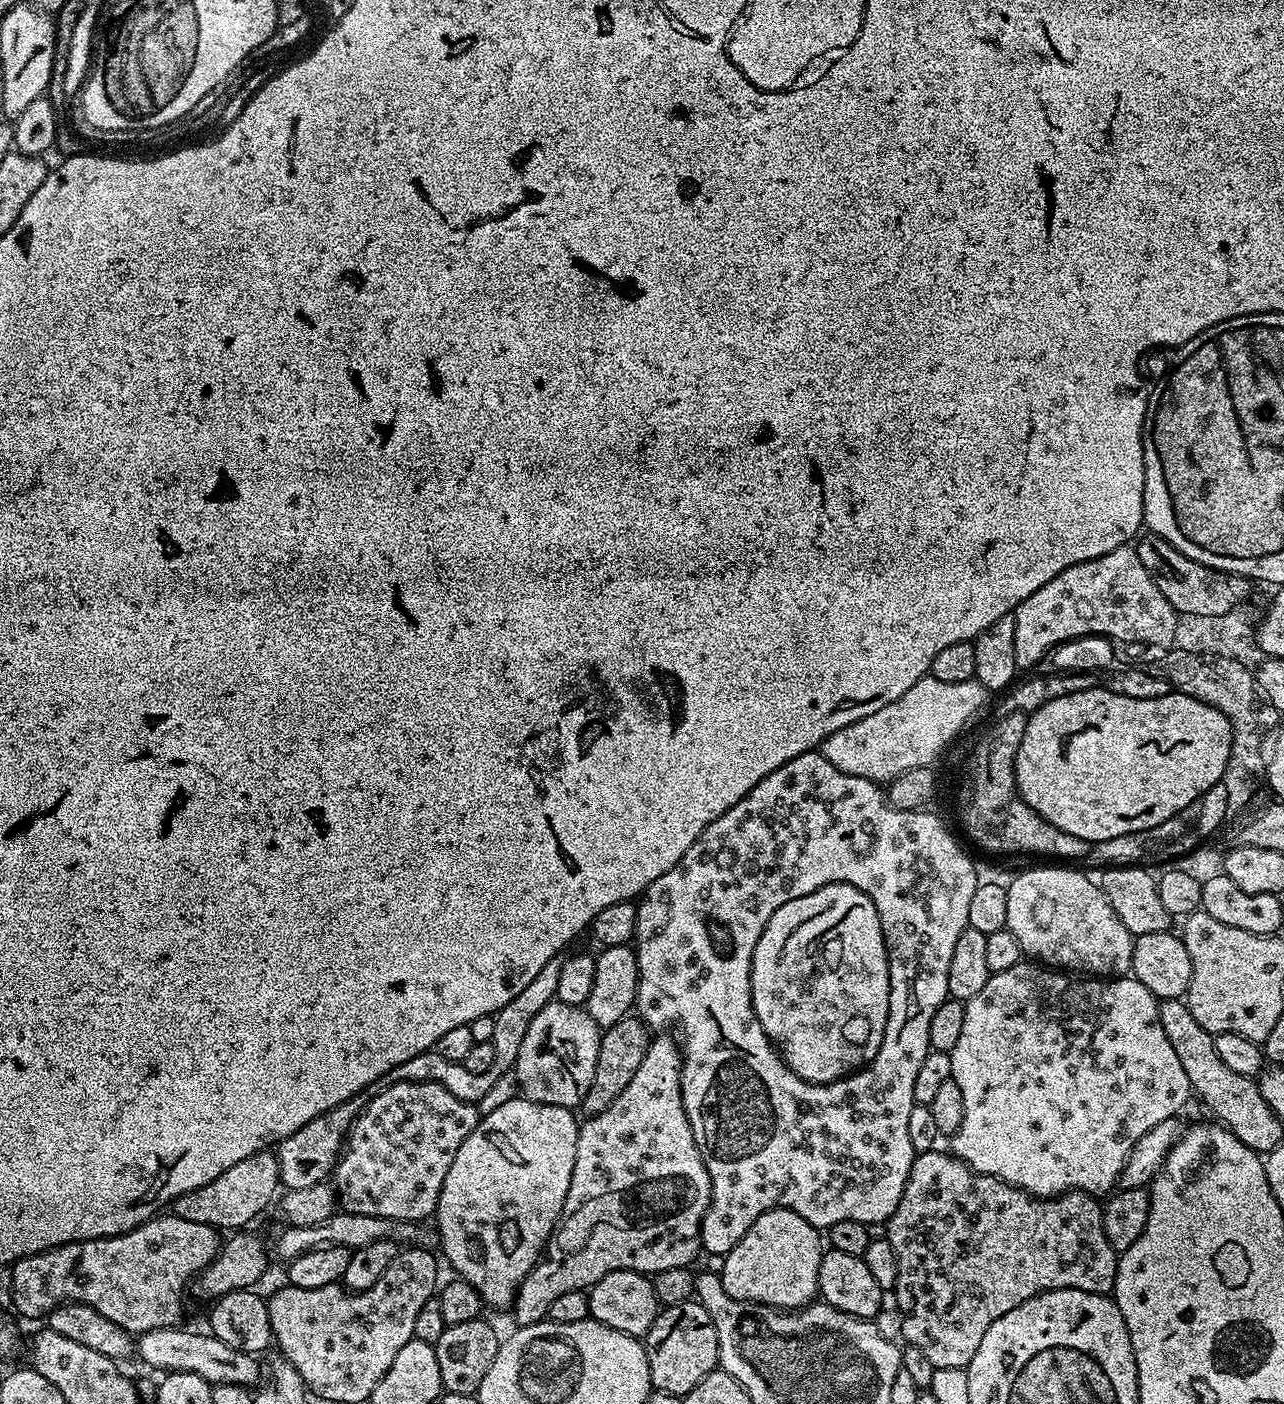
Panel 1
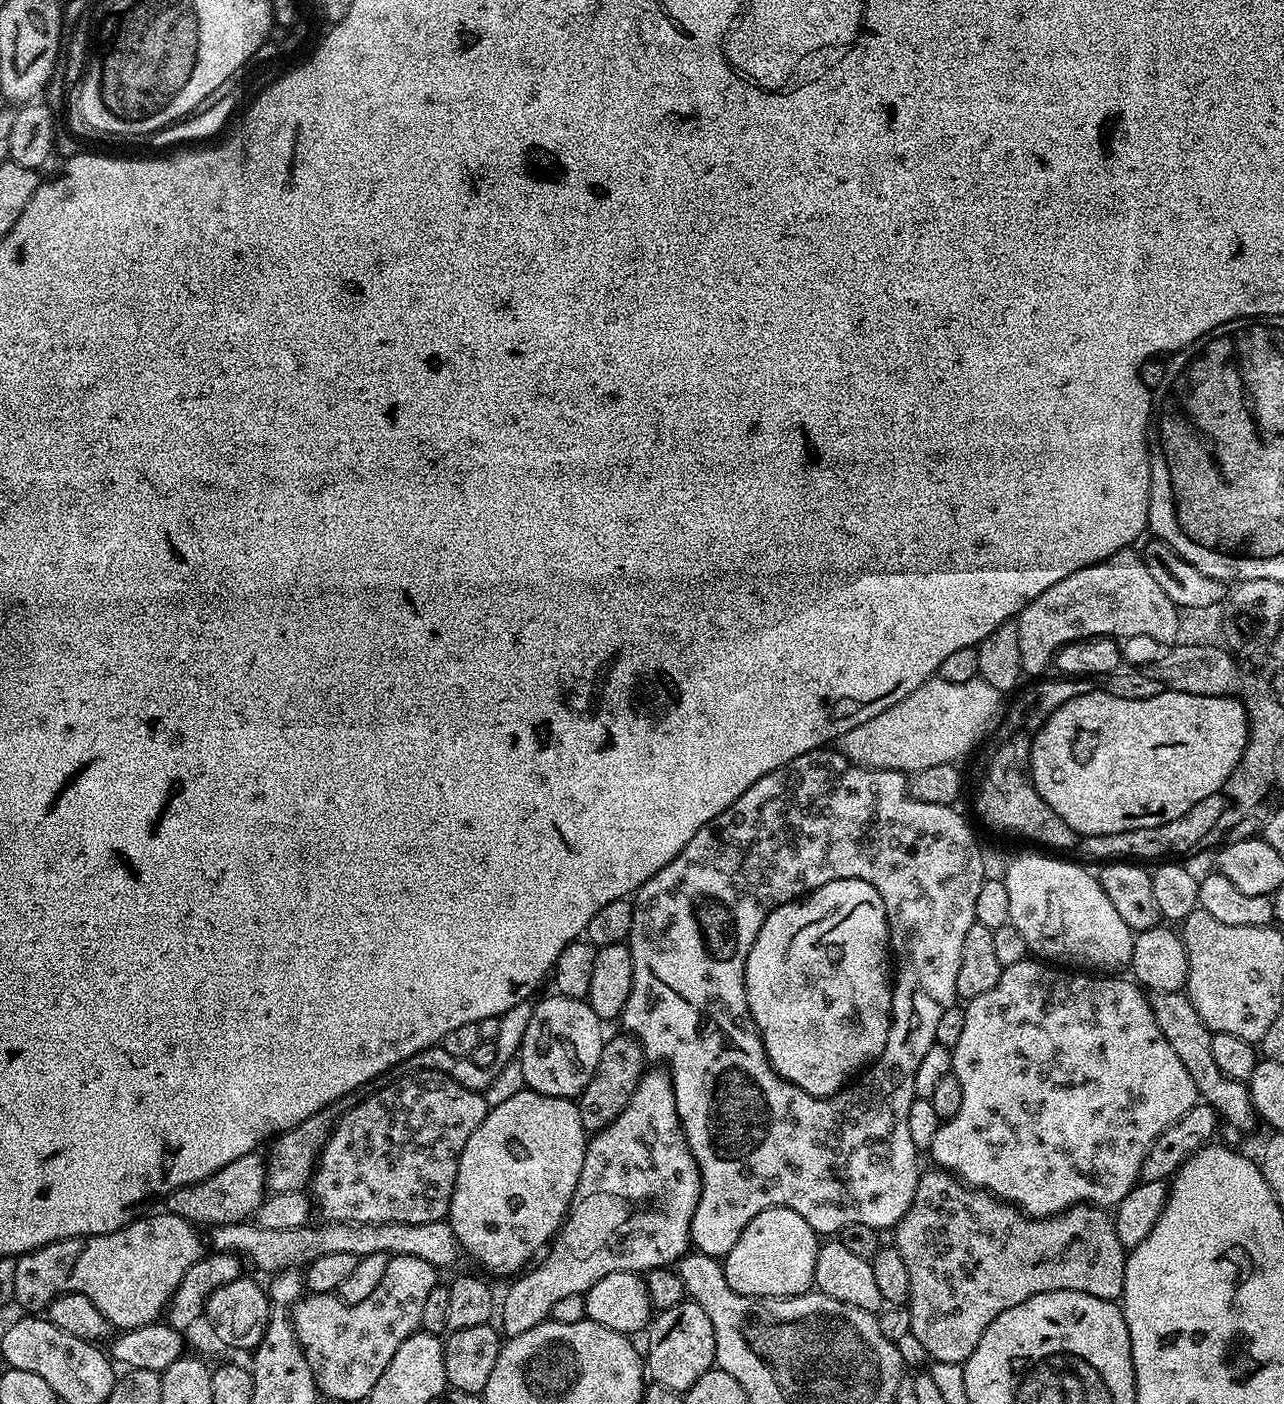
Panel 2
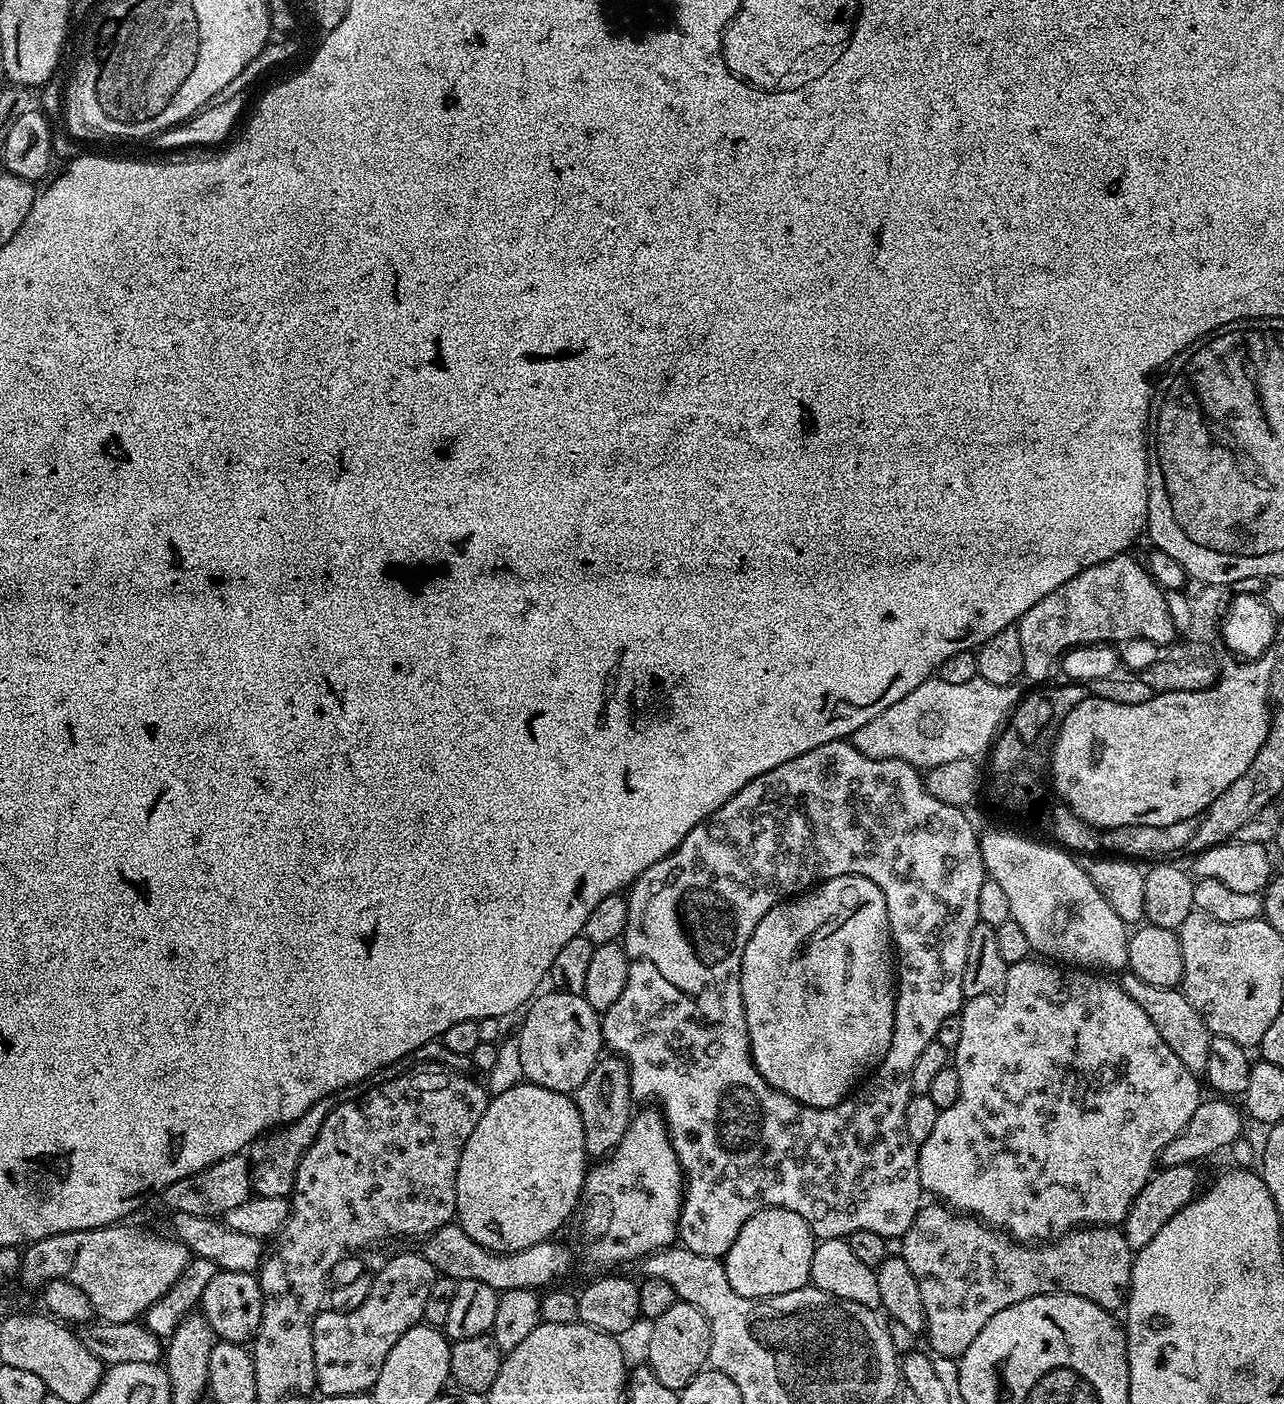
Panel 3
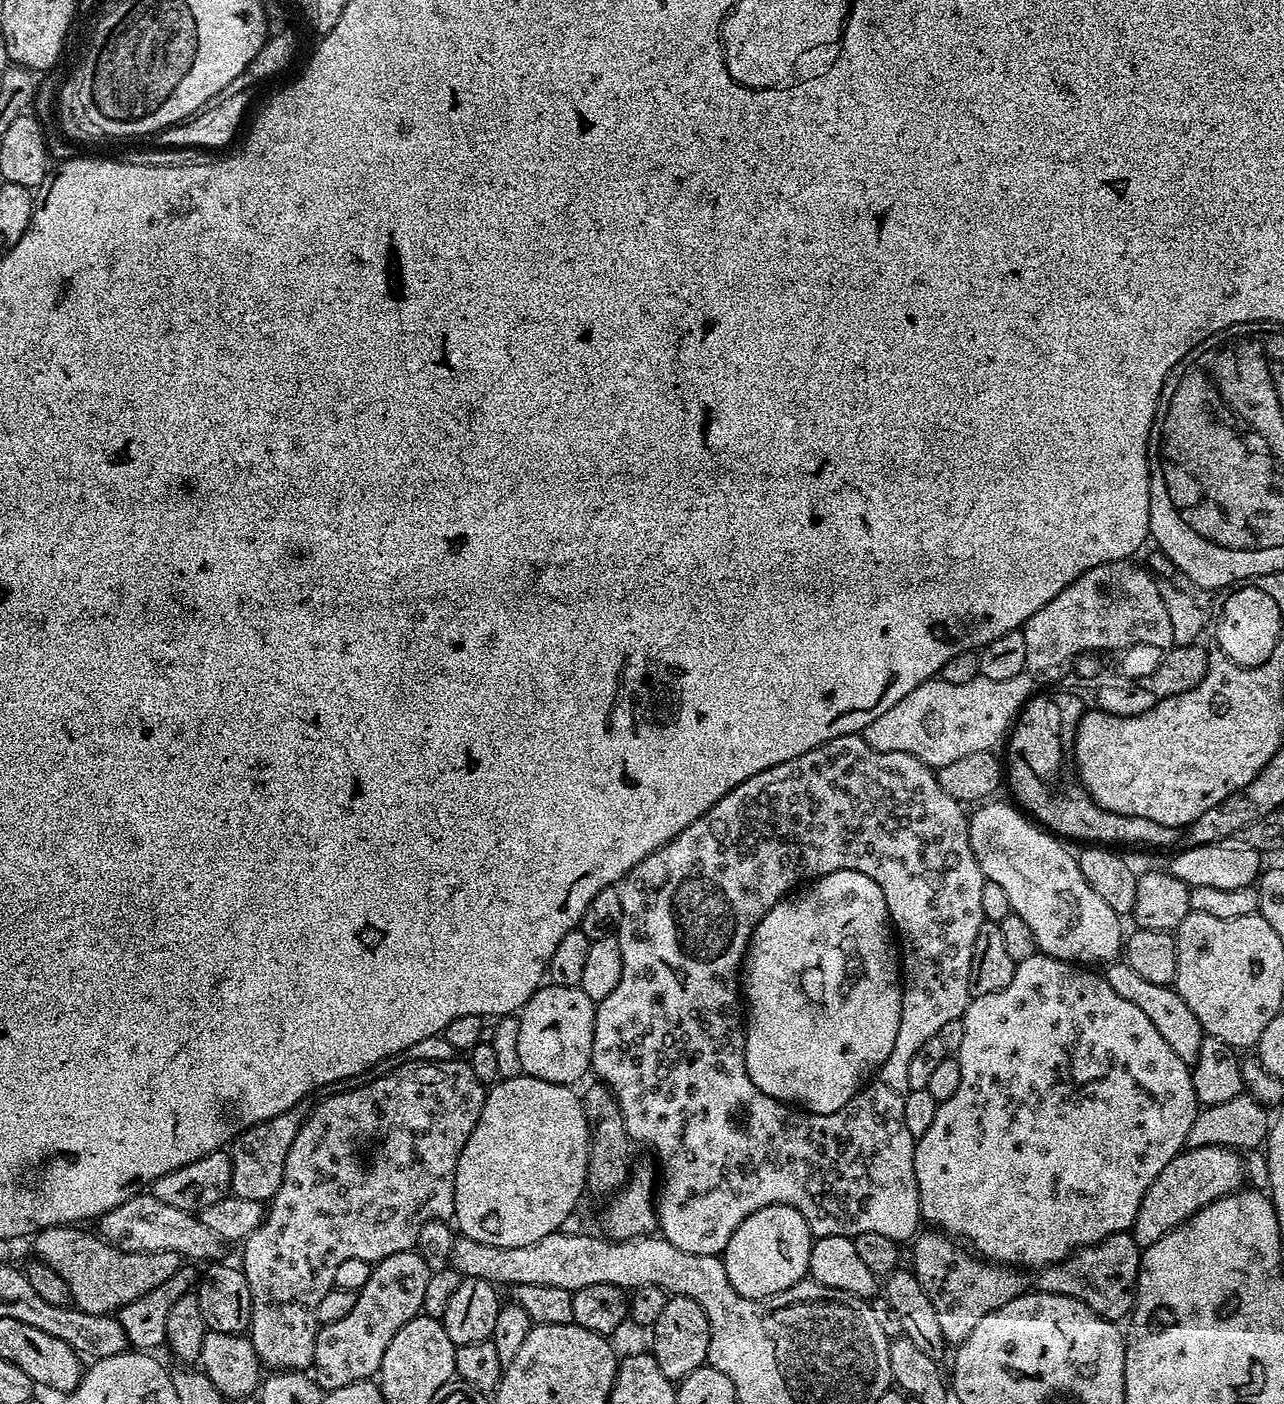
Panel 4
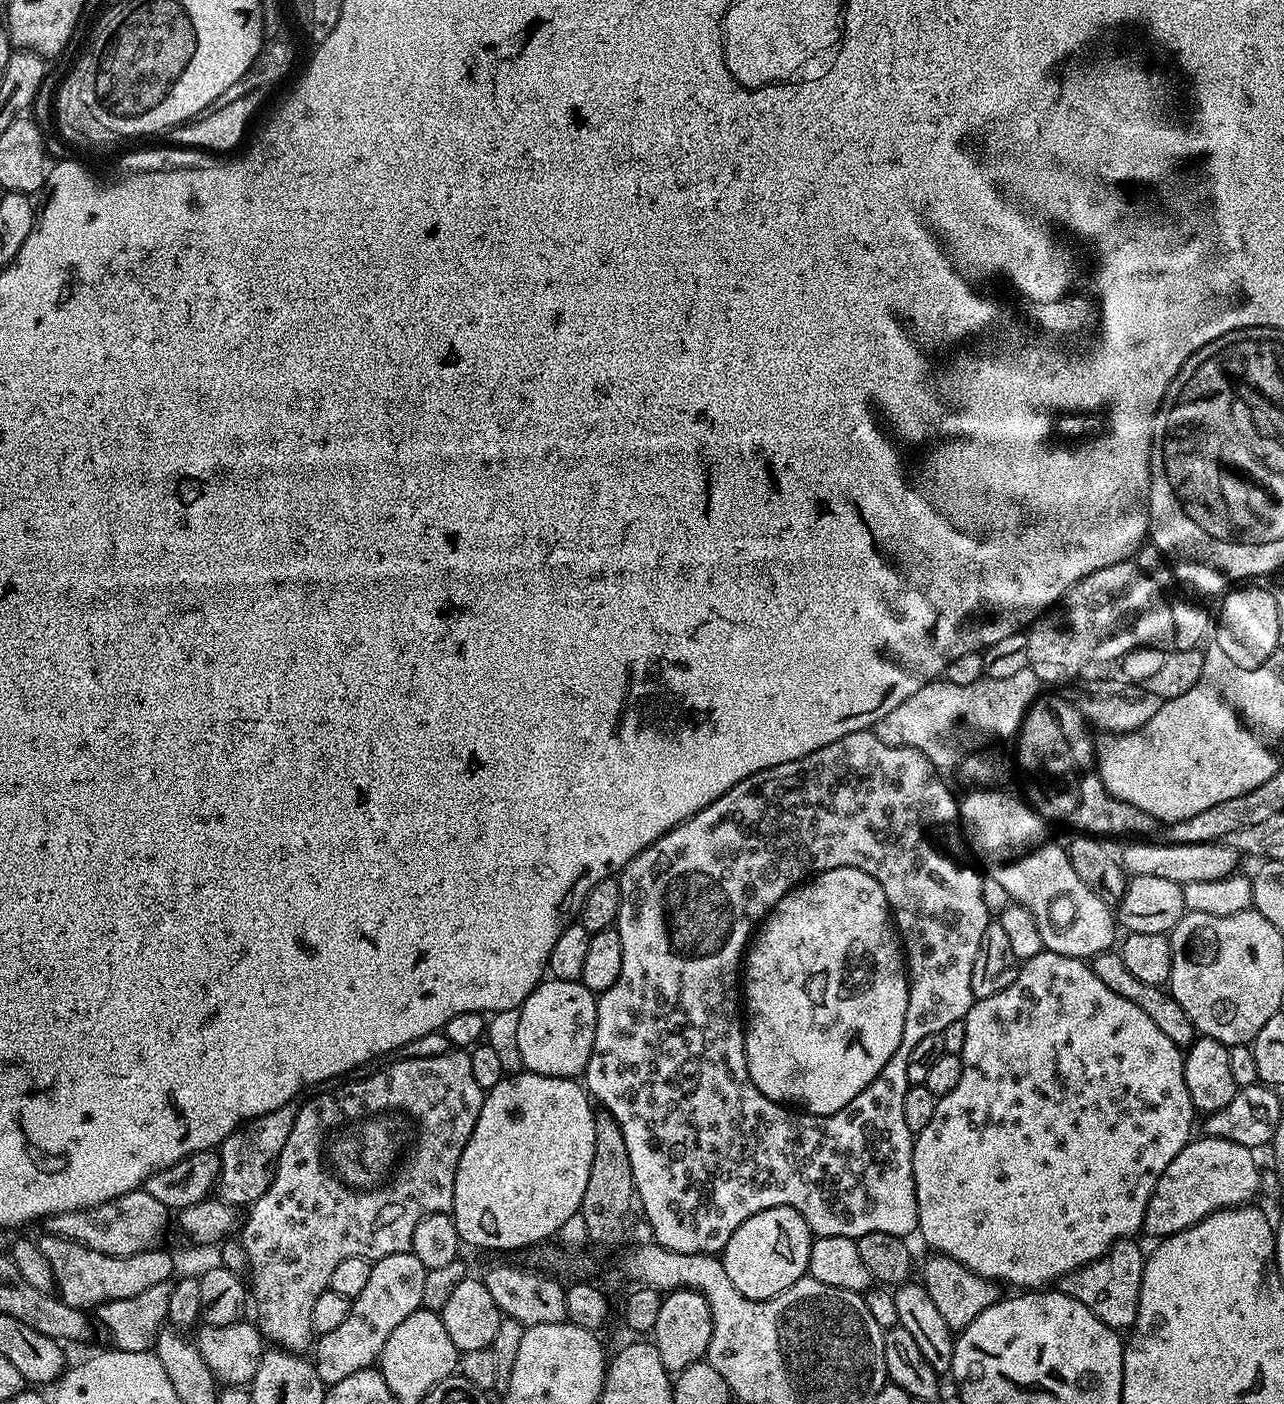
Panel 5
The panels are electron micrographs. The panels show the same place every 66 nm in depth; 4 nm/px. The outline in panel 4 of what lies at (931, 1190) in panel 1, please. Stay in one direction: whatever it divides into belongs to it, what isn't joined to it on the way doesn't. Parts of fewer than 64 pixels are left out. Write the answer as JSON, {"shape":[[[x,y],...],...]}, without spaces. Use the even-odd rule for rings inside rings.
{"shape":[[[939,1230],[927,1231],[921,1231],[911,1245],[913,1248],[910,1268],[915,1272],[918,1282],[922,1282],[926,1298],[930,1298],[934,1305],[945,1345],[958,1346],[966,1338],[970,1338],[974,1326],[978,1326],[978,1322],[982,1322],[986,1314],[1024,1295],[1025,1273],[1007,1264],[985,1262],[953,1237]],[[1131,1231],[1110,1234],[1105,1240],[1078,1248],[1065,1260],[1049,1264],[1035,1273],[1035,1291],[1069,1296],[1094,1310],[1102,1318],[1113,1322],[1131,1317],[1136,1306],[1136,1283],[1140,1273],[1142,1249],[1136,1245]]]}

